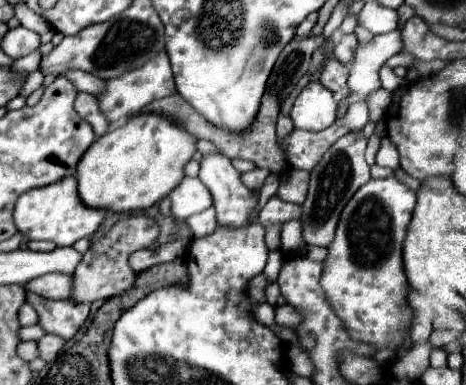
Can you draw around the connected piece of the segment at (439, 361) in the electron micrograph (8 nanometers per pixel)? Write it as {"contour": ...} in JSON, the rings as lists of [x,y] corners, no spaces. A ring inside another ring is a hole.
{"contour":[[[434,348],[430,356],[430,366],[442,368],[447,366],[447,352],[443,348]]]}

